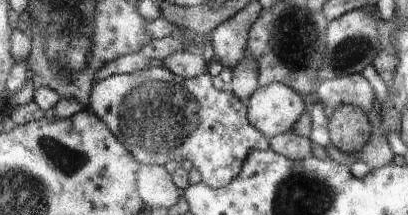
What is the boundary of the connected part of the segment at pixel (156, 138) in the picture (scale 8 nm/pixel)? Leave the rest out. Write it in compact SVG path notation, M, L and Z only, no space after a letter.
M153 67L127 74L114 74L103 80L96 80L95 94L91 94L88 109L94 112L131 152L139 165L164 166L171 160L189 160L201 175L207 186L227 186L242 172L242 166L254 151L270 148L270 141L249 124L249 107L235 100L229 90L219 92L211 84L211 76L205 73L193 78L180 77L167 67Z

